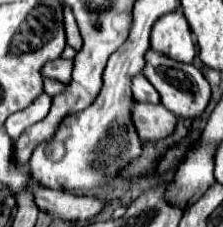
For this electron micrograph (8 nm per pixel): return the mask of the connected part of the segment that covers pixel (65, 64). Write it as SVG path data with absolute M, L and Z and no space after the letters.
M55 59L55 61L49 61L45 67L43 67L43 75L45 77L53 77L61 83L69 83L71 81L71 73L73 73L73 59Z

